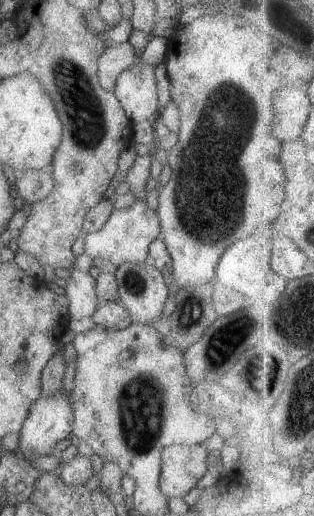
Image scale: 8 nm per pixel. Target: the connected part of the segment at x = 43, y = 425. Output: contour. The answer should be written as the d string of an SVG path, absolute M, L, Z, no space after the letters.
M61 389L51 397L41 397L31 406L30 412L19 432L19 452L33 452L36 457L58 454L63 444L73 434L73 408L68 398L62 396Z

